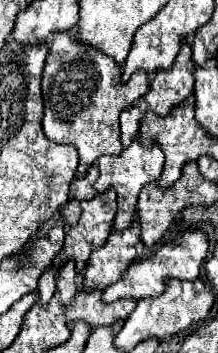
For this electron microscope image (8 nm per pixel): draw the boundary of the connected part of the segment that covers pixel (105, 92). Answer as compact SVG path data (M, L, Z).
M56 32L56 36L50 42L50 54L46 58L46 68L42 76L42 96L44 96L44 134L48 140L58 144L72 144L76 146L80 154L80 164L76 178L84 178L86 170L96 162L98 156L104 154L120 154L120 122L118 116L124 108L130 108L140 96L148 92L150 76L146 72L134 72L128 82L122 82L122 70L120 64L112 62L110 56L104 56L102 52L96 52L94 48L88 48L88 44L80 44L76 40L76 32Z

